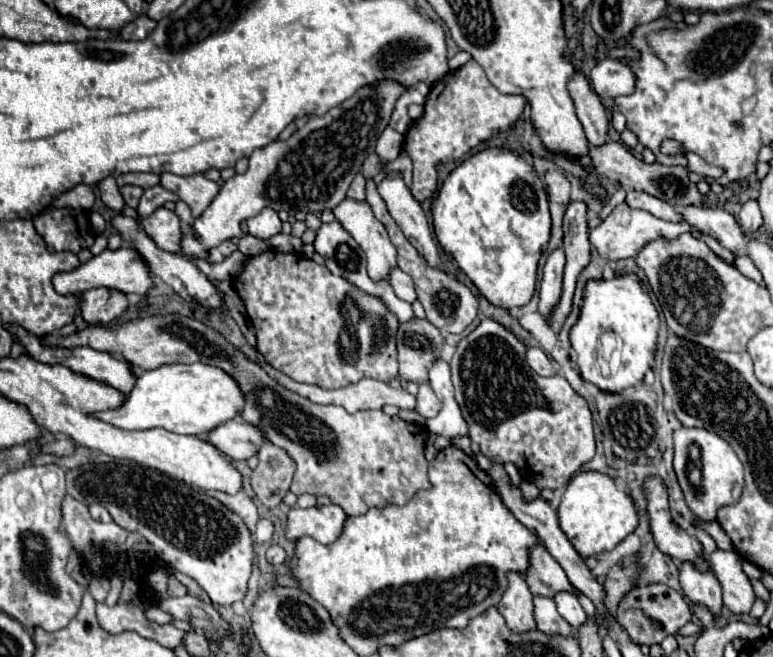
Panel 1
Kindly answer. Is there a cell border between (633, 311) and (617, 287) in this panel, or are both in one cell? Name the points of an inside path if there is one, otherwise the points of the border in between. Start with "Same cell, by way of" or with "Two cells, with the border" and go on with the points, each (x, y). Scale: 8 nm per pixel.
Same cell, by way of (625, 299)

